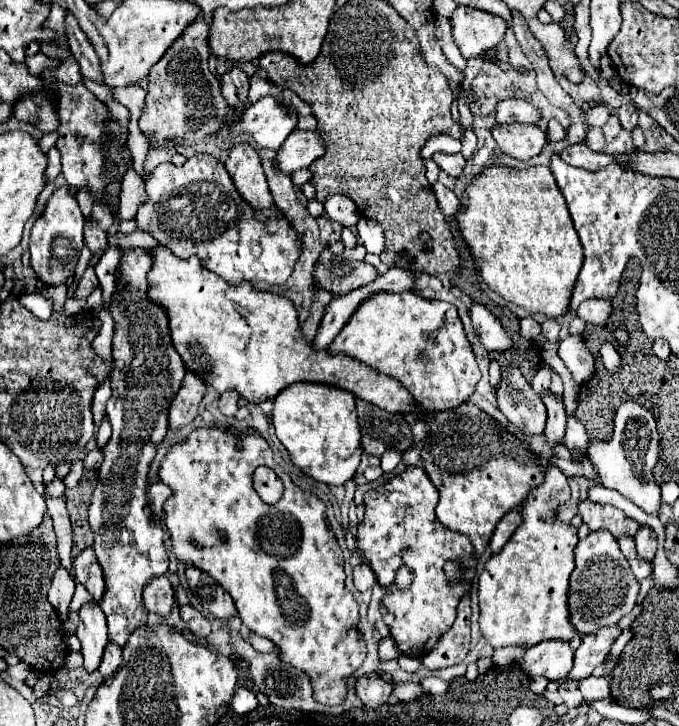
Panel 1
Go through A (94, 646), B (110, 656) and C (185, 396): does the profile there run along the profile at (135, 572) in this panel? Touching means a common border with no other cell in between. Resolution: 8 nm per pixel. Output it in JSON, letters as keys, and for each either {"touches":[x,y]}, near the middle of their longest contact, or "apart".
{"A":{"touches":[105,619]},"B":{"touches":[115,644]},"C":{"touches":[173,399]}}

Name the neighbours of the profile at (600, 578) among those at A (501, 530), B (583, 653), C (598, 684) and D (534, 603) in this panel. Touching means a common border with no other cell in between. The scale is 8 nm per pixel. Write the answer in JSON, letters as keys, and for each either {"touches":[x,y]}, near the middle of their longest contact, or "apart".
{"A":"apart","B":{"touches":[599,628]},"C":"apart","D":{"touches":[568,591]}}

